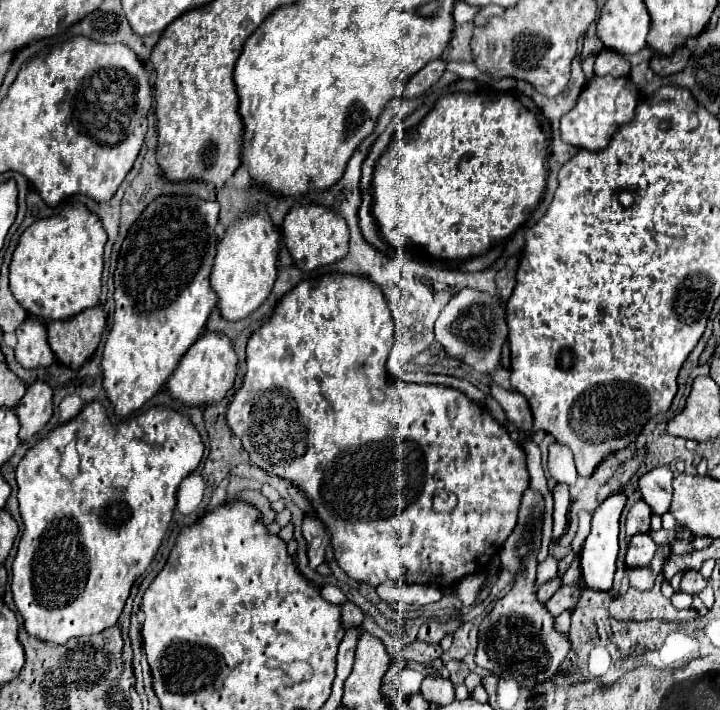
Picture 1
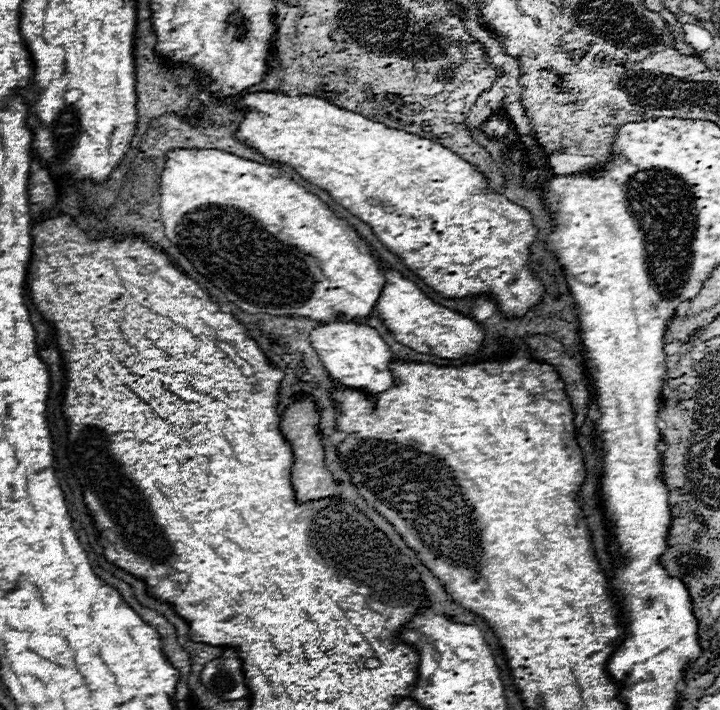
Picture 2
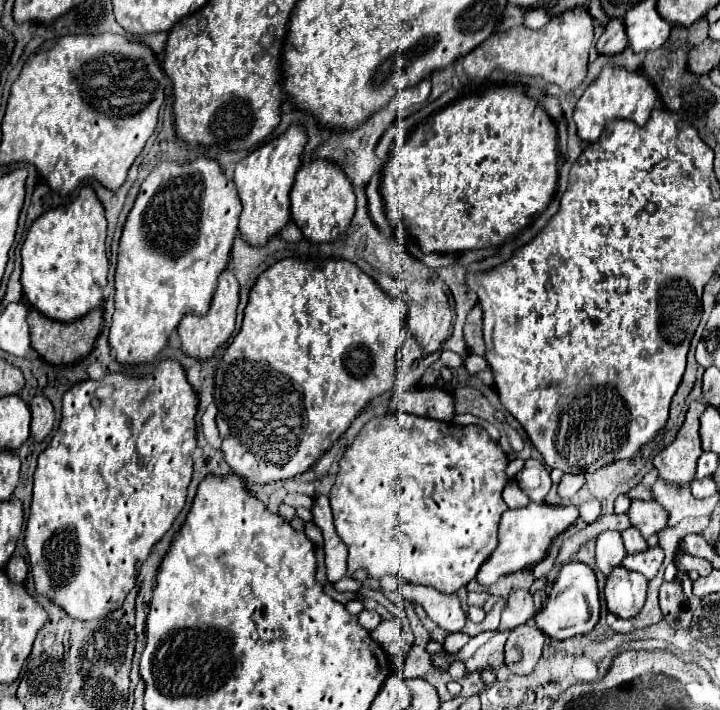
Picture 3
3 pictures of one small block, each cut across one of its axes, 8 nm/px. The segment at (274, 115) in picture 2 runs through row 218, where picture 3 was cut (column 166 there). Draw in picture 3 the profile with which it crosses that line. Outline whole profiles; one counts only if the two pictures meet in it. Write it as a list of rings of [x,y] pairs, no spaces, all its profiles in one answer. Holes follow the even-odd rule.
[[[162,360],[154,372],[142,378],[132,378],[126,374],[106,374],[102,380],[84,380],[76,386],[72,386],[64,394],[62,404],[62,420],[60,428],[52,436],[48,448],[38,456],[38,466],[34,472],[32,482],[32,506],[30,506],[30,518],[24,532],[24,546],[28,550],[28,562],[34,576],[36,592],[50,598],[54,604],[58,604],[70,618],[74,620],[94,620],[104,618],[106,614],[118,610],[126,598],[126,594],[134,588],[134,580],[140,572],[142,562],[150,556],[152,546],[168,532],[176,516],[186,504],[186,490],[192,478],[192,452],[196,448],[196,412],[198,412],[198,398],[192,386],[186,380],[186,372],[176,360]],[[110,386],[112,394],[108,396],[96,396],[98,388]]]

